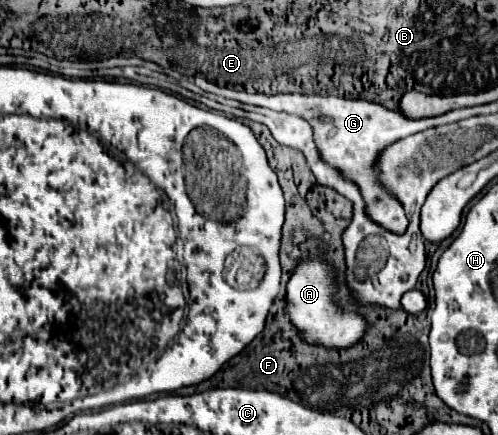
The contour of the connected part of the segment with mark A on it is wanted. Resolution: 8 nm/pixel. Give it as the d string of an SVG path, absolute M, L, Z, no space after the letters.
M304 259L288 281L286 313L290 315L292 323L302 331L300 335L308 343L344 349L344 347L350 347L362 339L362 335L366 331L366 321L356 311L352 311L352 313L338 311L338 307L332 303L332 293L336 291L332 277L334 277L334 267L326 259L322 259L322 261L320 259L316 259L316 261Z

